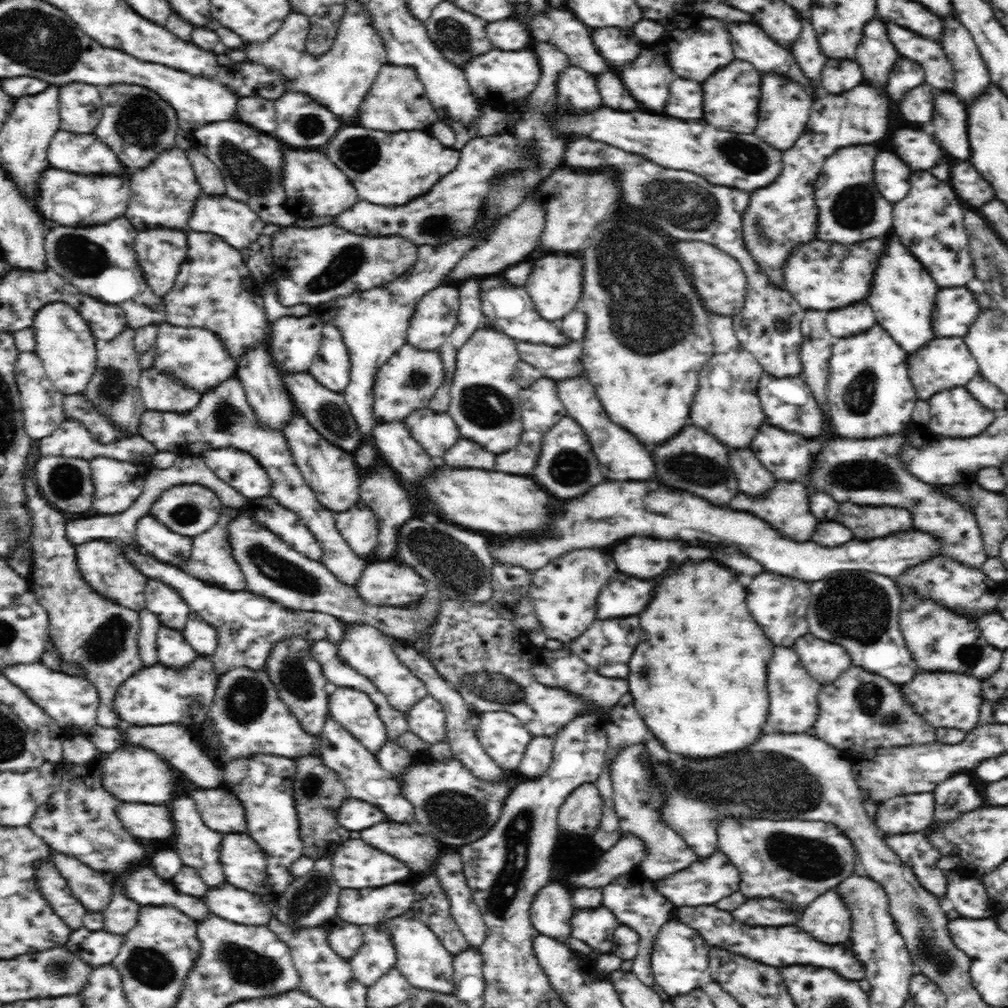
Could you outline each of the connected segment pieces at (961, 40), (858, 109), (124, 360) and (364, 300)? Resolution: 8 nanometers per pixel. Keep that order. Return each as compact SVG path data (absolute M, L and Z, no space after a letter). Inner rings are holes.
M955 15L950 18L942 18L942 34L939 42L953 64L954 69L954 94L957 98L962 100L965 106L970 106L975 99L978 99L985 91L987 86L991 83L991 76L984 62L980 56L979 48L973 40L970 31L960 22L960 19Z
M860 82L844 93L826 93L812 103L804 129L792 148L784 151L783 170L771 185L751 192L748 208L743 214L742 239L758 269L769 279L771 286L784 289L783 265L791 252L804 243L817 239L819 208L816 207L814 184L823 169L824 161L838 149L872 144L888 132L890 100L884 90Z
M128 326L110 340L97 339L96 370L92 374L91 382L88 382L87 388L82 392L92 409L106 415L110 423L118 429L118 438L114 442L138 435L139 420L142 413L147 410L138 387L142 371L138 363L139 356L132 345L133 336L134 329Z
M465 236L456 238L452 244L444 244L438 248L419 246L416 263L412 264L408 272L404 272L404 276L400 276L398 280L364 292L357 290L350 296L323 303L313 310L315 314L320 314L320 319L325 324L331 323L337 326L349 352L351 372L348 387L343 395L350 415L354 417L358 431L362 433L362 446L352 452L354 462L362 472L373 467L377 454L371 434L376 426L373 414L373 384L378 370L407 343L409 322L421 296L433 288L446 284L446 279L449 279L450 272L456 268L456 264L477 246L477 240Z

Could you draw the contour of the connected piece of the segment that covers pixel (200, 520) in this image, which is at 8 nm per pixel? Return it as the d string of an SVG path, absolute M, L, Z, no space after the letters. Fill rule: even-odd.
M174 484L166 488L158 498L152 502L148 513L154 515L155 520L166 525L172 532L193 537L202 535L206 530L215 527L220 522L223 502L216 493L200 484Z

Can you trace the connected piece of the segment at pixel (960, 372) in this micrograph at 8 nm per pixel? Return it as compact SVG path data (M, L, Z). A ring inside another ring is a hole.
M936 337L926 346L920 347L914 355L907 355L907 368L917 398L924 401L929 401L937 392L965 387L979 374L978 363L963 337Z

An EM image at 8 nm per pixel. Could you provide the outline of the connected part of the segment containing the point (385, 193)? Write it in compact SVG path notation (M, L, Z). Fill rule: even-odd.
M346 126L330 140L330 144L326 146L326 156L351 180L362 200L368 200L372 204L402 206L426 194L432 188L432 184L440 180L440 176L452 172L459 163L460 151L445 147L427 130L376 132L362 126Z

